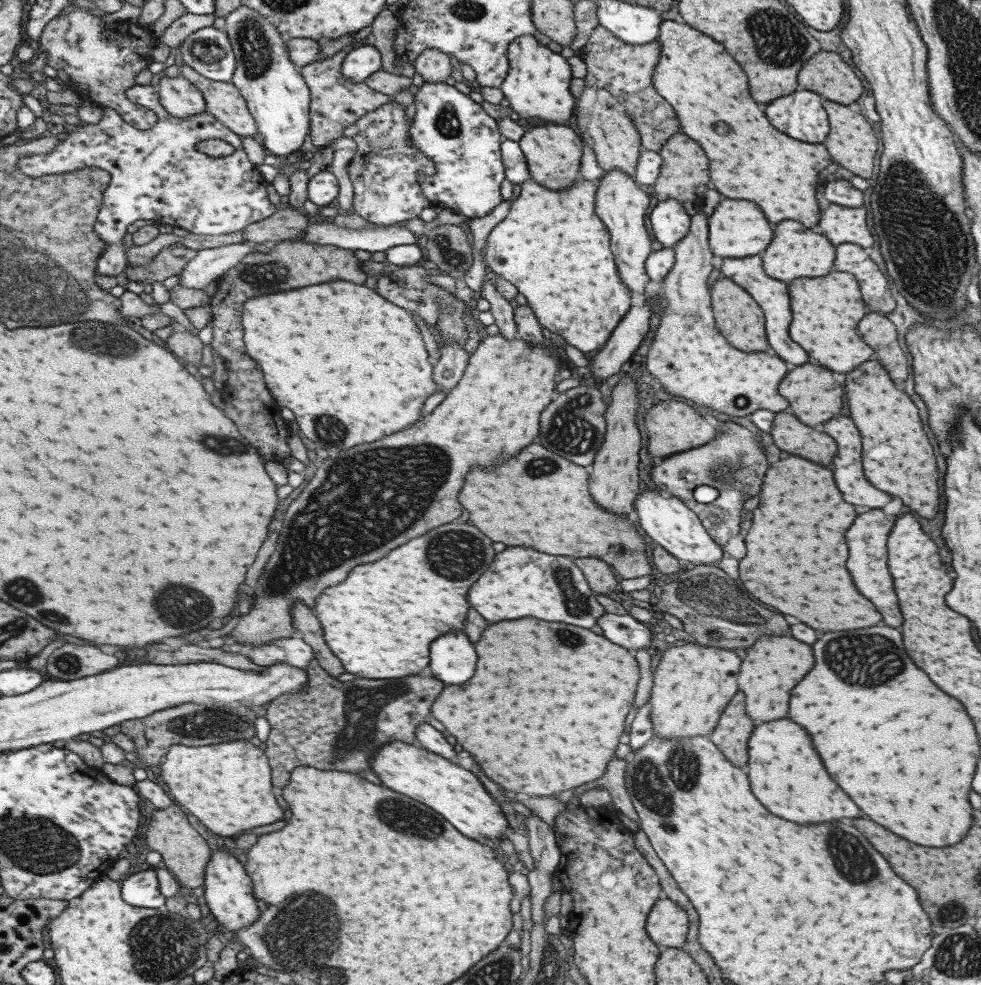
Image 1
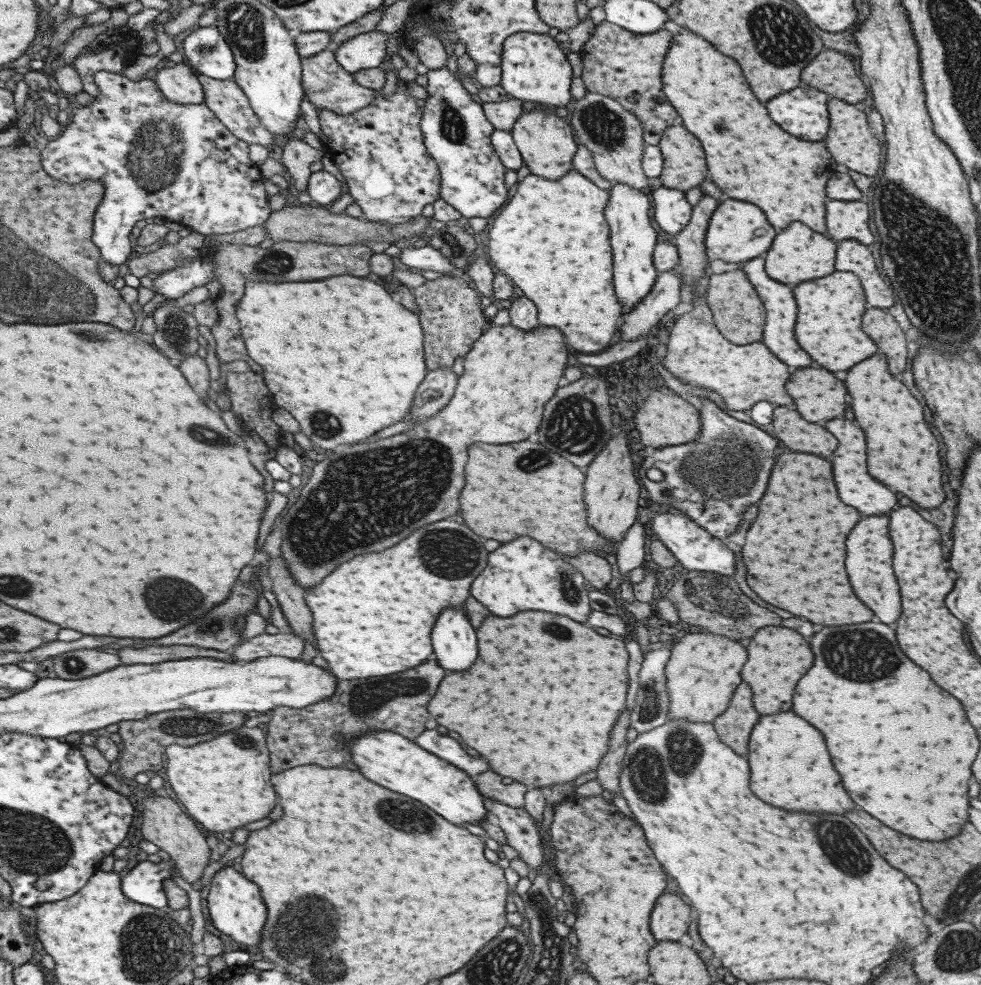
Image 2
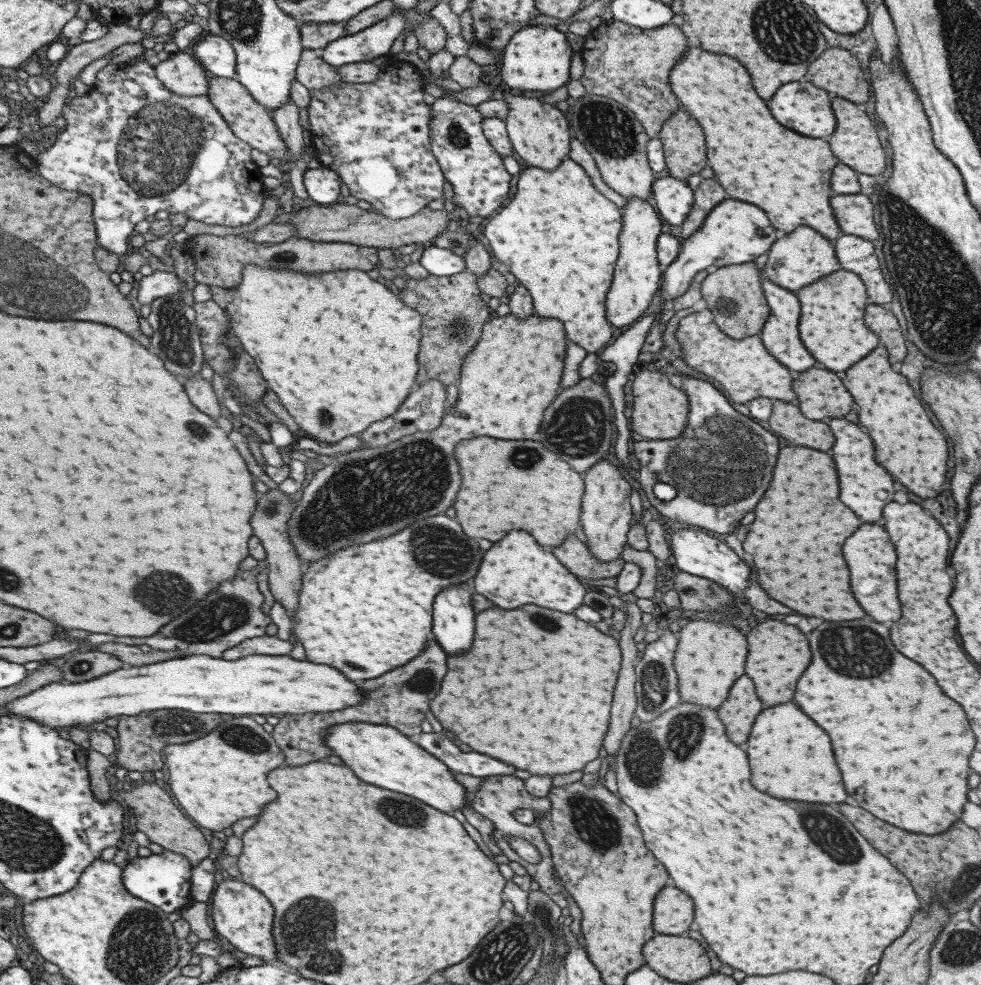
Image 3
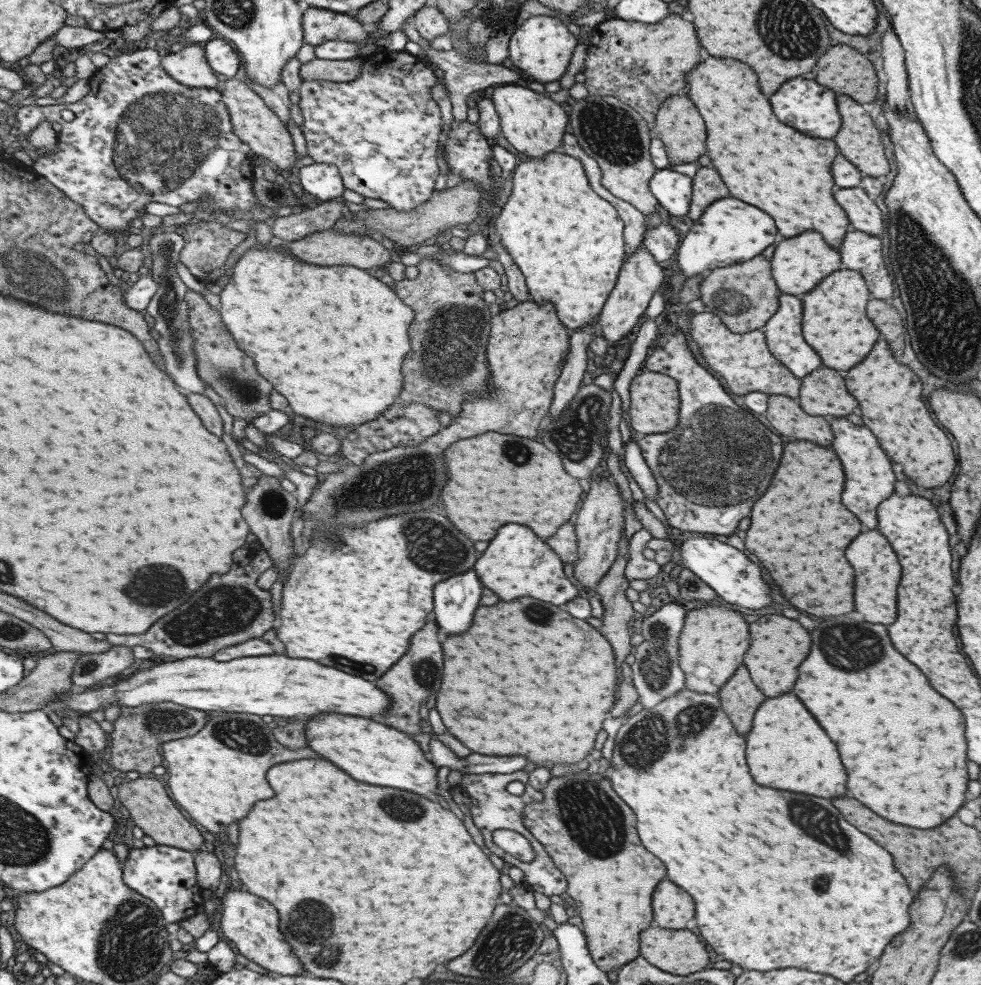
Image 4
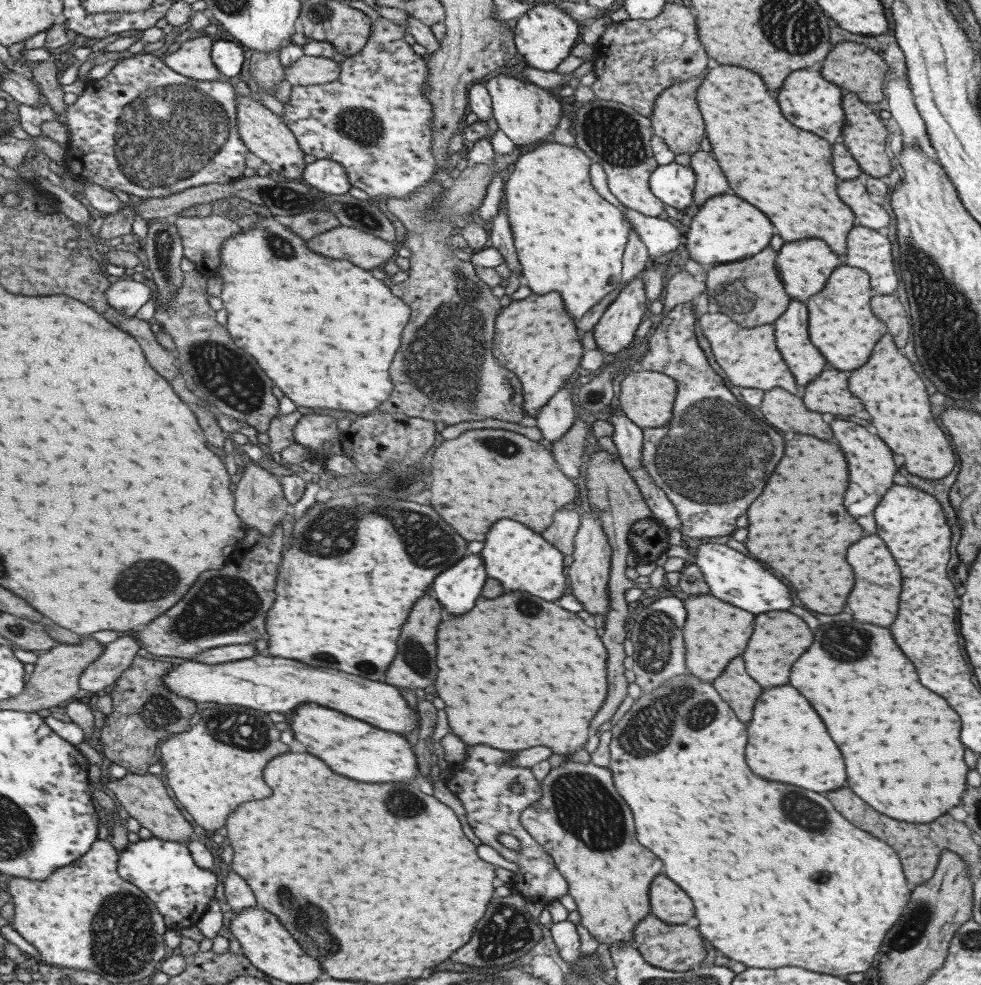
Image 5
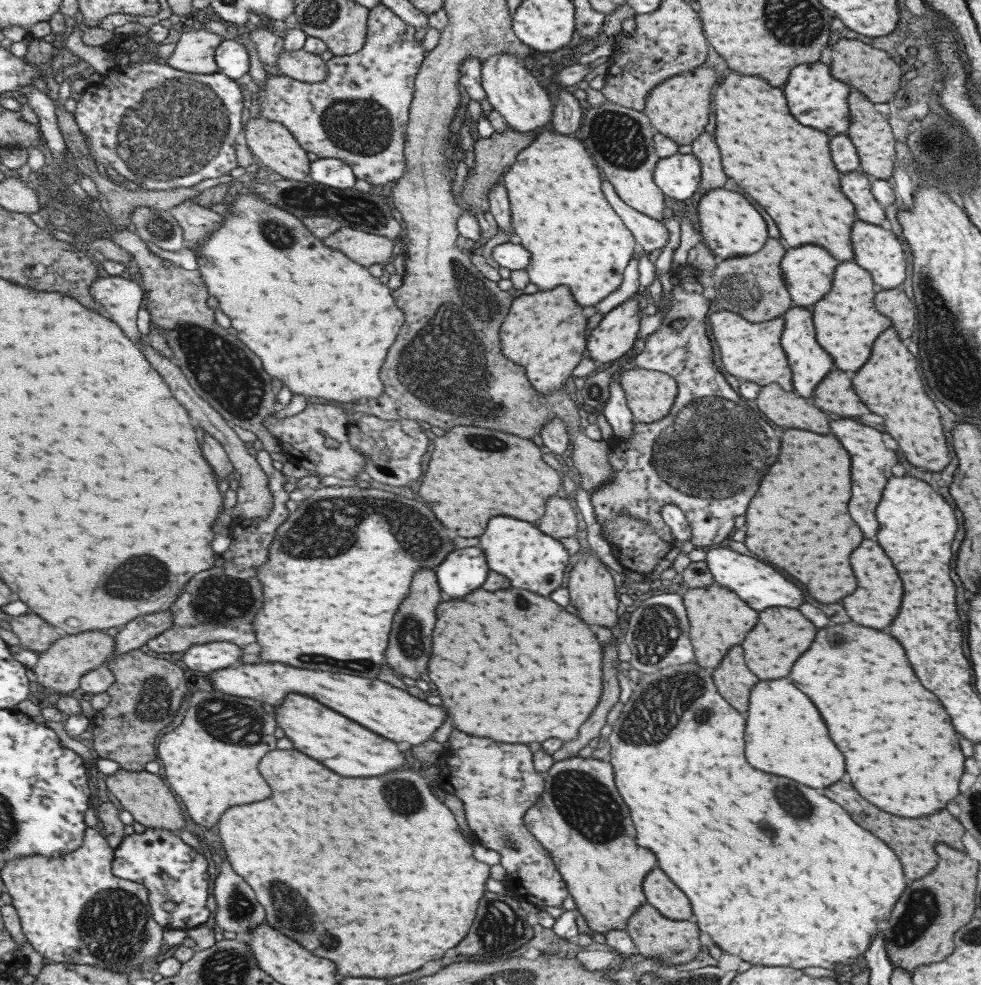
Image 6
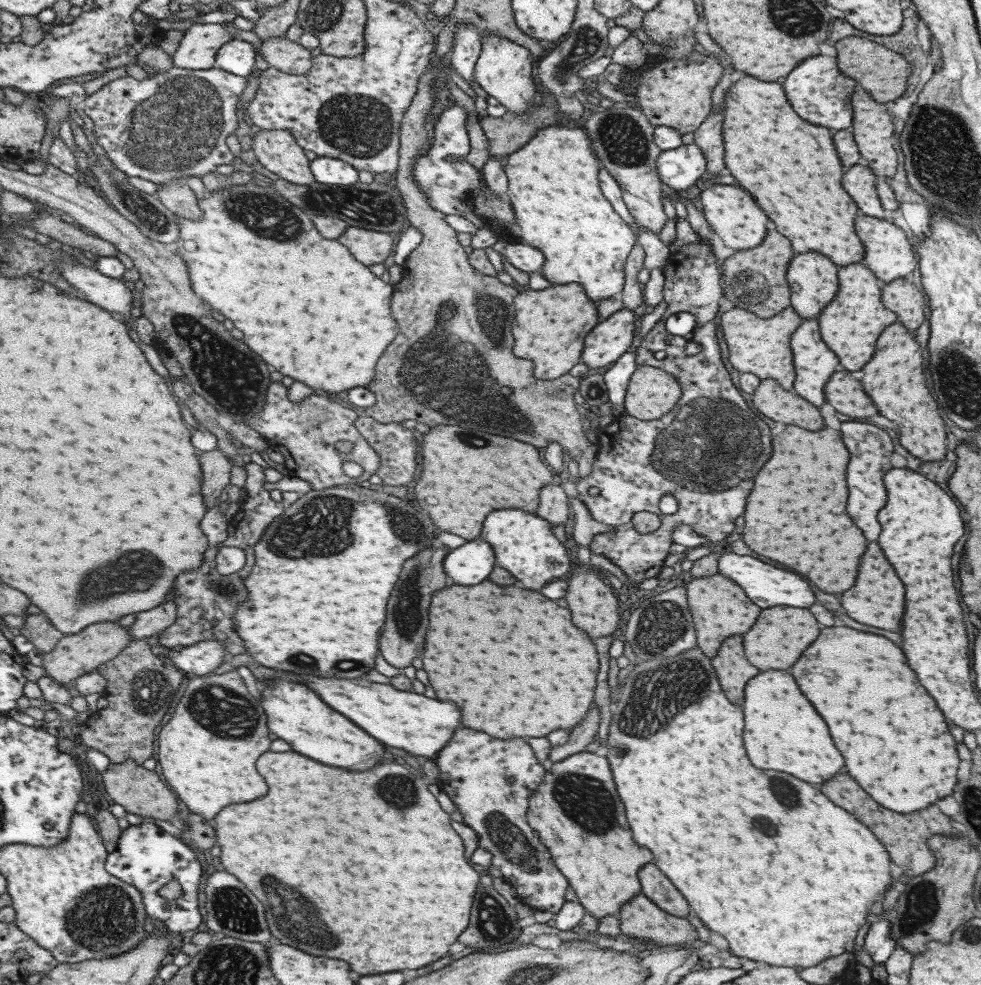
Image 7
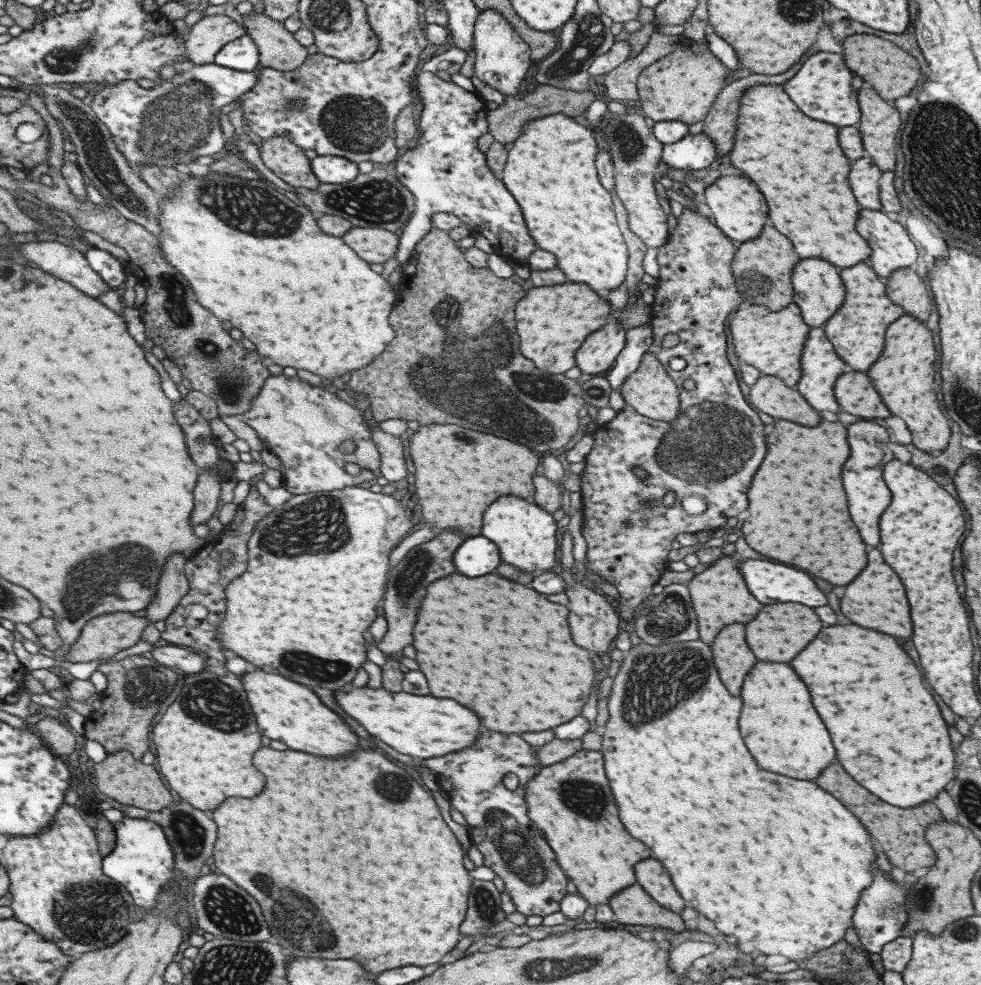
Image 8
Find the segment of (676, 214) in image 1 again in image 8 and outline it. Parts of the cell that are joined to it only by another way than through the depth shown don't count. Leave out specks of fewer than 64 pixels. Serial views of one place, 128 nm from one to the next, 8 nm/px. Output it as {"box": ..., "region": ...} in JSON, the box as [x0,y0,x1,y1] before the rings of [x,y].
{"box":[660,132,717,172],"region":[[[699,132],[695,135],[685,134],[673,144],[663,144],[660,159],[677,172],[687,172],[711,166],[717,156],[713,142]]]}

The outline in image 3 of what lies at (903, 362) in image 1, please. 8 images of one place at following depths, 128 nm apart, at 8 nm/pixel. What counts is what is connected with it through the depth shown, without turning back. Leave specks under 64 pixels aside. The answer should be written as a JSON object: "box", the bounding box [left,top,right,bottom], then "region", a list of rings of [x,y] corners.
{"box":[863,306,906,364],"region":[[[867,306],[863,320],[867,328],[871,328],[871,332],[875,332],[879,342],[887,348],[889,364],[901,362],[906,352],[903,344],[906,338],[901,335],[899,324],[895,322],[893,314],[889,310],[883,310],[881,306]]]}

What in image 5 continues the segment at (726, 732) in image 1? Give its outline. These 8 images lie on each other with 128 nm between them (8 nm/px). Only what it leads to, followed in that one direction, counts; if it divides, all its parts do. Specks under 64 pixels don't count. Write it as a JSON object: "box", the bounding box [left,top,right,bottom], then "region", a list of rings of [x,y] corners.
{"box":[712,656,761,722],"region":[[[741,656],[733,658],[727,664],[723,676],[719,676],[712,687],[719,692],[721,700],[735,712],[739,722],[749,722],[753,704],[761,694],[761,688],[745,674]]]}

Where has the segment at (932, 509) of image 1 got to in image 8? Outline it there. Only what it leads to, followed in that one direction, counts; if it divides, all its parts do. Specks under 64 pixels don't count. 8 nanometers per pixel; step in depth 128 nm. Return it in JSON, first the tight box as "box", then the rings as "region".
{"box":[867,316,950,454],"region":[[[901,316],[887,326],[883,352],[867,370],[867,376],[889,414],[905,423],[911,434],[911,445],[930,454],[943,450],[950,434],[931,388],[935,380],[935,353],[932,334],[925,323],[913,316]]]}

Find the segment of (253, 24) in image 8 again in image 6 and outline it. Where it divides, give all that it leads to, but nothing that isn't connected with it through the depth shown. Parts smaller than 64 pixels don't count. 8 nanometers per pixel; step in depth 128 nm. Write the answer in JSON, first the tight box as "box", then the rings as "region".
{"box":[277,48,326,82],"region":[[[301,48],[294,52],[282,52],[277,60],[281,74],[301,82],[319,82],[325,76],[326,65],[319,55],[304,52]]]}

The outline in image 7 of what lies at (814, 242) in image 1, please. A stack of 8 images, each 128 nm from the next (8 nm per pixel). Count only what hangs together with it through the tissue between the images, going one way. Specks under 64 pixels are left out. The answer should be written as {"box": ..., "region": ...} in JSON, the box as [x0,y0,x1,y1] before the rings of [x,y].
{"box":[787,252,837,318],"region":[[[819,252],[795,254],[787,264],[791,308],[801,318],[813,318],[837,292],[837,266]]]}

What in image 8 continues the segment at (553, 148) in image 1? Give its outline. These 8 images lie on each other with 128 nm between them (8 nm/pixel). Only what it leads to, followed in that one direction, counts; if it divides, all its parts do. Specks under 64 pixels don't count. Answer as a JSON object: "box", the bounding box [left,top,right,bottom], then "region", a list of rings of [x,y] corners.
{"box":[473,8,531,96],"region":[[[487,8],[478,12],[473,22],[473,49],[475,56],[473,60],[473,74],[477,80],[481,80],[485,86],[497,90],[503,96],[515,96],[517,88],[521,86],[529,66],[531,66],[530,48],[519,38],[513,26],[495,12],[493,8]]]}

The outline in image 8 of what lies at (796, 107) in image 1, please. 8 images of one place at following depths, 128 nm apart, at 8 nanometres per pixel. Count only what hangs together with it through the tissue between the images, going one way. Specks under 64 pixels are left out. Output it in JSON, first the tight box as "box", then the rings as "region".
{"box":[783,52,864,126],"region":[[[817,52],[809,56],[801,68],[785,81],[783,92],[787,92],[789,100],[805,114],[811,116],[813,120],[821,120],[833,126],[851,126],[859,120],[859,108],[857,104],[857,93],[864,84],[855,74],[847,70],[847,66],[841,60],[841,54],[827,54],[827,52]]]}

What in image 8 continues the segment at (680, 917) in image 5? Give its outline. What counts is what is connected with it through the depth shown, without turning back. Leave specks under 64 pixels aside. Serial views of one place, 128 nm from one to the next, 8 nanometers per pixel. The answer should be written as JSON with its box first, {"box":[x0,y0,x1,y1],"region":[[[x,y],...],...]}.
{"box":[635,858,683,913],"region":[[[647,858],[635,864],[635,878],[637,884],[655,900],[656,904],[661,904],[662,908],[673,913],[683,908],[683,900],[673,890],[667,872],[661,868],[657,860]]]}

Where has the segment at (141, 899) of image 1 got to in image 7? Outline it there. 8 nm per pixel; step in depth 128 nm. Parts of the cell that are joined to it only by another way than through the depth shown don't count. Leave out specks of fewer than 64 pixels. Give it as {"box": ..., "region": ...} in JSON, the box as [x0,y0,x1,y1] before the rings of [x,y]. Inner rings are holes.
{"box":[105,821,201,933],"region":[[[143,821],[139,825],[129,825],[121,830],[117,840],[116,848],[112,849],[105,857],[105,871],[114,878],[126,882],[130,886],[137,888],[142,895],[142,902],[149,920],[158,920],[167,928],[168,931],[176,933],[187,932],[201,925],[201,916],[199,915],[199,904],[197,904],[197,889],[199,888],[199,879],[201,878],[201,864],[193,849],[187,847],[187,844],[177,837],[163,831],[155,822]],[[175,879],[181,885],[181,896],[172,900],[162,899],[157,895],[157,891],[171,880]],[[163,903],[171,903],[170,910],[163,909]]]}

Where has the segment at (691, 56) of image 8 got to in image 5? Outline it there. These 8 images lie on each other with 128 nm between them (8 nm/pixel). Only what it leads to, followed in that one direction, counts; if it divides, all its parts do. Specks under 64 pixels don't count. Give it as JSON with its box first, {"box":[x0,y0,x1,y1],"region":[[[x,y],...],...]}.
{"box":[649,78,703,154],"region":[[[701,78],[685,80],[679,84],[673,84],[659,92],[655,97],[651,114],[649,116],[652,136],[657,136],[673,154],[693,154],[699,150],[699,142],[703,140],[703,120],[699,116],[699,110],[695,106],[695,88],[699,86]]]}

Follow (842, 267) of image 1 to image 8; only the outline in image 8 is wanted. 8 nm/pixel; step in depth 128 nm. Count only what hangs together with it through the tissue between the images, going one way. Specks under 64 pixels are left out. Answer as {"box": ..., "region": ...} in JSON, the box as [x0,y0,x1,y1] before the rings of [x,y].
{"box":[855,210,916,280],"region":[[[861,210],[855,230],[871,248],[869,266],[883,280],[899,268],[908,268],[916,262],[913,242],[901,224],[890,220],[884,213]]]}

